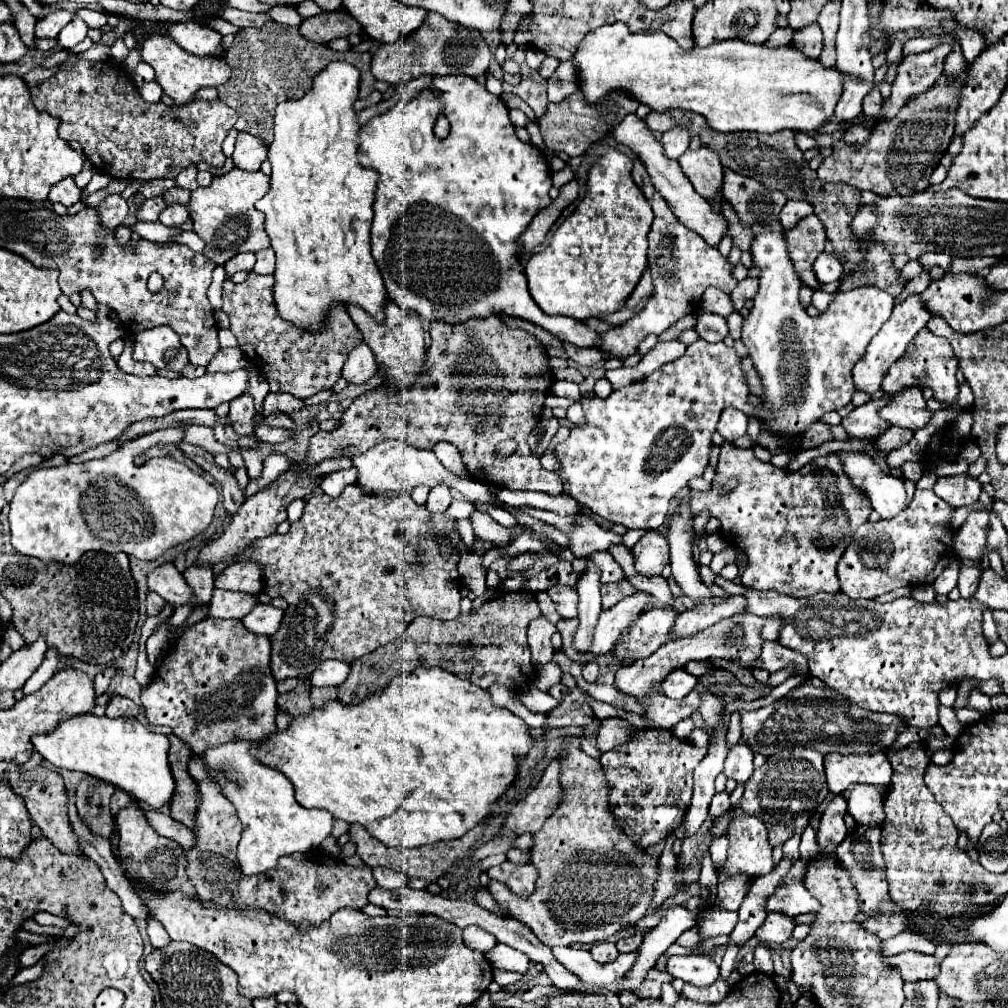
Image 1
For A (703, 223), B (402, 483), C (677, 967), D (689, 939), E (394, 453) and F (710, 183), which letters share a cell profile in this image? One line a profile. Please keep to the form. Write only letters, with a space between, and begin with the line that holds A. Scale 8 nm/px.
A
B E
C
D
F

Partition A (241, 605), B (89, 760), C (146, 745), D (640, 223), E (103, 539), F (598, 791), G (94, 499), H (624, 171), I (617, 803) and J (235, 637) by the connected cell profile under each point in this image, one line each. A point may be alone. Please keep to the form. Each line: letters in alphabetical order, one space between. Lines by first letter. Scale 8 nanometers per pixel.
A
B C
D H
E G
F
I
J

